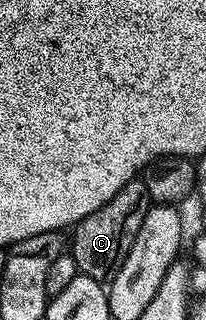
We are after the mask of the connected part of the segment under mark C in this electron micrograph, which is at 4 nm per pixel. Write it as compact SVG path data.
M140 178L133 179L107 205L95 209L77 226L72 228L73 247L71 254L77 262L77 269L80 274L91 277L98 281L108 280L123 265L131 245L135 241L135 233L139 233L139 225L143 225L143 217L149 212L151 200L147 189Z

